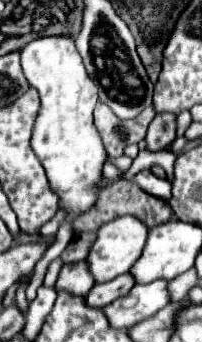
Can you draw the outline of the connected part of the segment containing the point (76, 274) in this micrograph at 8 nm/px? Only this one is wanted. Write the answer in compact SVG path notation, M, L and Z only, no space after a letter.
M81 260L81 262L73 262L73 264L65 264L61 268L59 280L55 284L57 290L69 290L71 294L83 296L89 294L89 290L95 286L95 278L89 270L89 262Z

